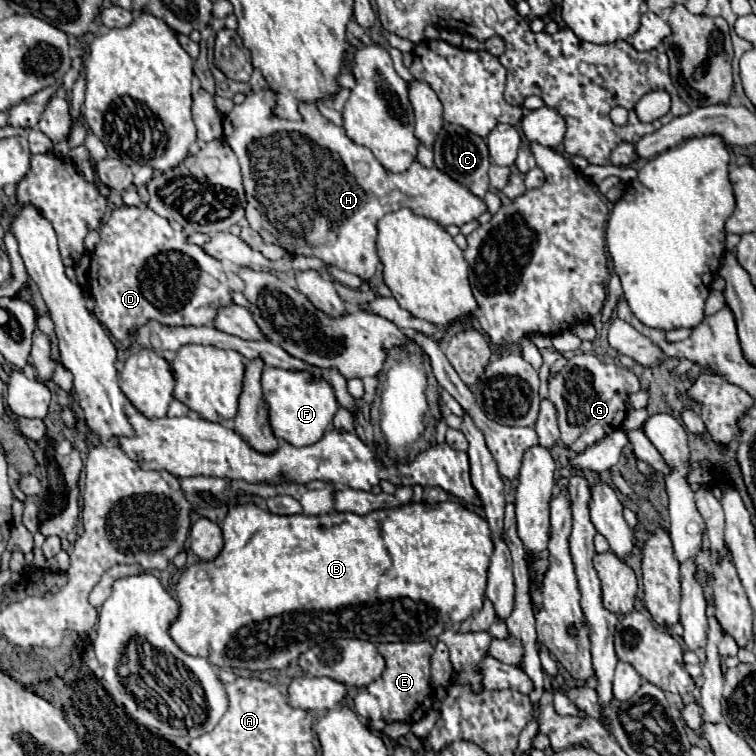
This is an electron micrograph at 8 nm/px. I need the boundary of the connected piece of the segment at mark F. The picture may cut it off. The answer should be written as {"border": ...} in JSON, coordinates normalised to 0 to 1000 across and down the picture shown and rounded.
{"border":[[[354,484],[347,492],[347,516],[354,534],[354,550],[357,550],[357,563],[362,574],[384,585],[386,590],[418,587],[437,566],[442,548],[450,540],[437,505],[418,503],[407,489],[389,492],[389,489]]]}

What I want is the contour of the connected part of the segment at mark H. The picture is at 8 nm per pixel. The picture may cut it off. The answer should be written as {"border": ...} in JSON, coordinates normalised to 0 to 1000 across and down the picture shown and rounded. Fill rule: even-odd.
{"border":[[[344,119],[325,127],[325,132],[307,143],[304,151],[296,153],[296,185],[304,190],[310,204],[315,206],[315,214],[320,220],[323,230],[323,251],[325,251],[325,288],[331,294],[331,302],[339,304],[349,320],[370,323],[384,336],[402,336],[402,339],[418,339],[434,349],[447,352],[450,357],[466,360],[476,365],[479,370],[489,370],[497,362],[497,354],[503,349],[497,336],[497,294],[513,283],[516,278],[526,278],[532,272],[545,275],[556,286],[569,286],[579,291],[587,299],[603,296],[611,299],[616,294],[630,291],[635,283],[646,280],[646,272],[640,262],[627,259],[622,249],[614,243],[606,243],[601,235],[590,233],[582,222],[563,222],[556,214],[548,214],[537,228],[516,228],[511,225],[495,204],[468,190],[452,167],[439,164],[431,159],[418,138],[399,135],[394,138],[399,159],[386,161],[378,156],[365,153],[365,124],[360,119]],[[471,217],[484,217],[487,230],[471,233]],[[405,283],[413,294],[413,299],[405,302]]]}

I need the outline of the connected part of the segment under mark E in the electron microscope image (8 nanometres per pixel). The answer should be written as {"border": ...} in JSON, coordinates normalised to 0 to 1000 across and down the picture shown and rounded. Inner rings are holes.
{"border":[[[521,849],[521,852],[503,852],[500,862],[511,873],[508,892],[487,905],[484,910],[476,910],[476,915],[468,923],[471,942],[479,950],[505,950],[511,955],[553,955],[571,934],[571,907],[569,907],[569,868],[574,862],[569,849]]]}

